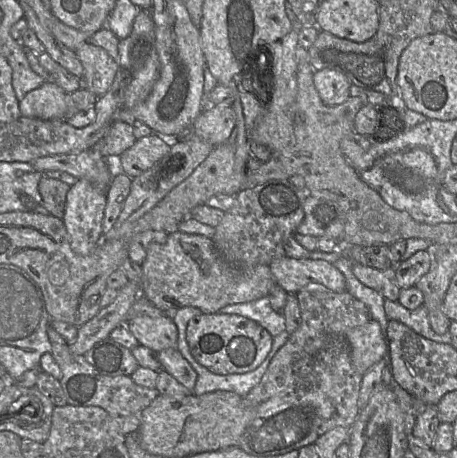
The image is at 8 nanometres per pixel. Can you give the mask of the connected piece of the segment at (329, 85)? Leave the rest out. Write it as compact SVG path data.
M324 68L313 73L315 88L327 106L336 106L345 102L351 95L351 83L340 71Z

